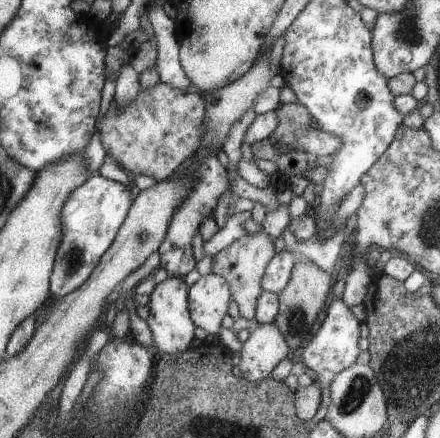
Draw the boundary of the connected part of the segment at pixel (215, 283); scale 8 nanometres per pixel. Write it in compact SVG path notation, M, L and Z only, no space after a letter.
M204 274L188 288L187 304L191 322L208 335L218 336L218 329L231 299L228 284L219 275Z

